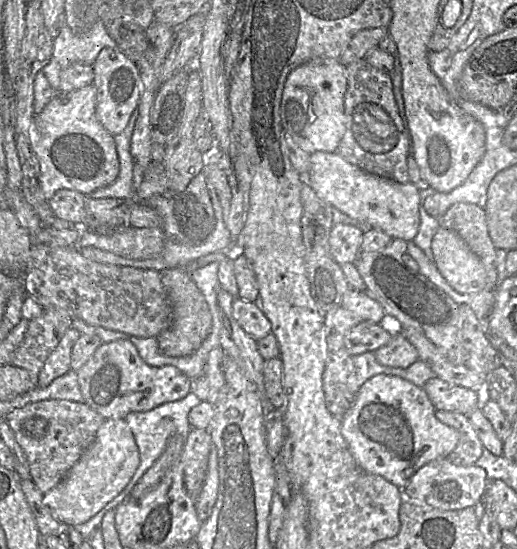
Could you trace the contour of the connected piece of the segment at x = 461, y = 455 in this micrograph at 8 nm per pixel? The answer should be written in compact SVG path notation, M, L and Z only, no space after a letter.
M435 411L435 417L441 423L455 429L459 433L459 441L455 449L447 456L447 460L457 466L473 466L484 450L474 427L467 415L458 412Z

